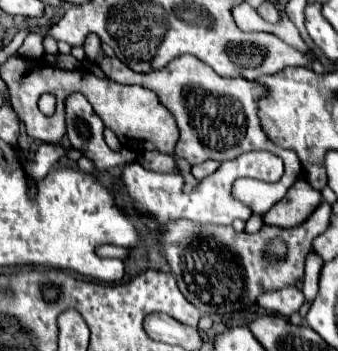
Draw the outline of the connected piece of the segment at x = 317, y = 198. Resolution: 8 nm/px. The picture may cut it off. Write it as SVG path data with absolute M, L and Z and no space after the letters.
M296 181L288 189L286 197L264 215L264 223L278 225L284 229L300 225L300 223L304 223L304 219L308 219L308 215L312 215L312 211L320 203L322 203L320 191L308 187L306 181Z

